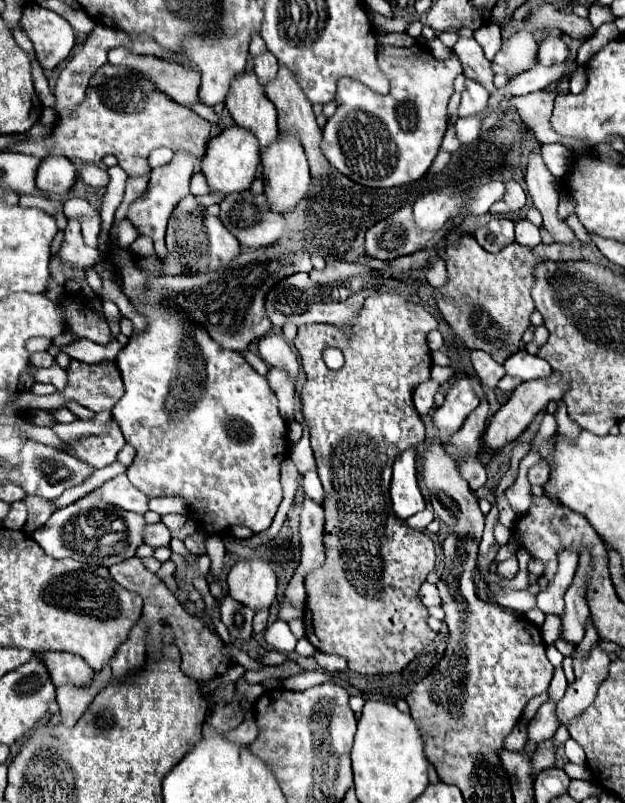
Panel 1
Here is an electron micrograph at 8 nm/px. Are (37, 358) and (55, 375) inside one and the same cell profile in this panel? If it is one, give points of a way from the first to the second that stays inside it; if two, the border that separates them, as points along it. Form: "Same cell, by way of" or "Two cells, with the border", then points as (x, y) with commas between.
Two cells, with the border (37, 369), (50, 368), (51, 366), (56, 366), (57, 364)

